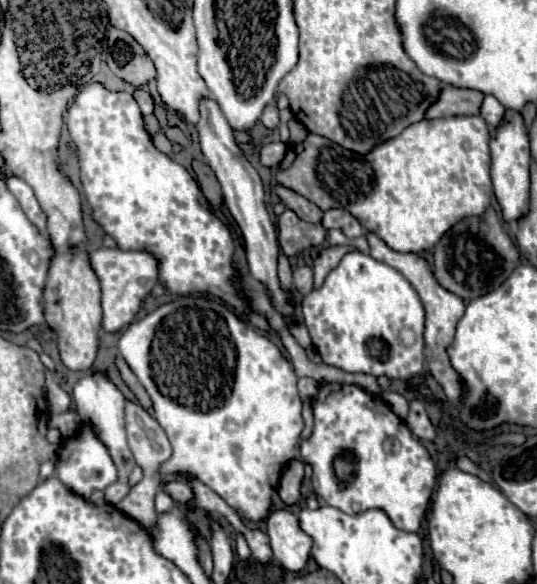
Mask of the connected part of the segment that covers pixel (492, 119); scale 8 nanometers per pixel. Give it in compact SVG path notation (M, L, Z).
M486 96L486 98L484 98L480 114L482 114L482 118L484 118L490 126L496 128L496 126L502 122L504 112L506 112L506 108L504 108L504 106L494 98L494 96Z

